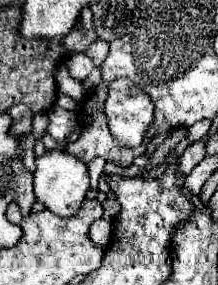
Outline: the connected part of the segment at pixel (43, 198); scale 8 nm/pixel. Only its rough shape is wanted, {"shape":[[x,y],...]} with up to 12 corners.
{"shape":[[62,150],[36,158],[36,200],[58,216],[78,212],[88,166]]}

